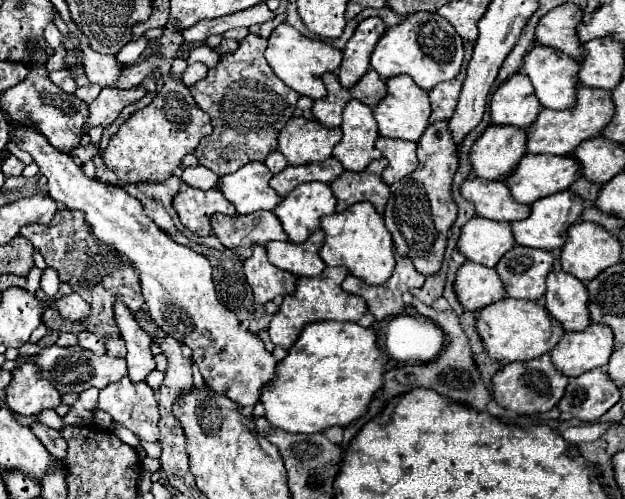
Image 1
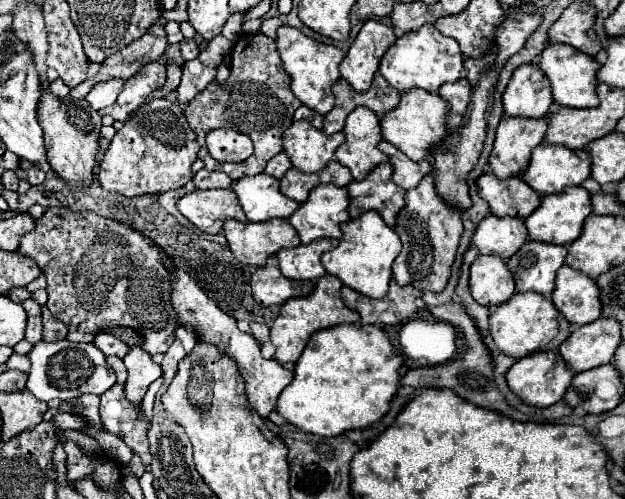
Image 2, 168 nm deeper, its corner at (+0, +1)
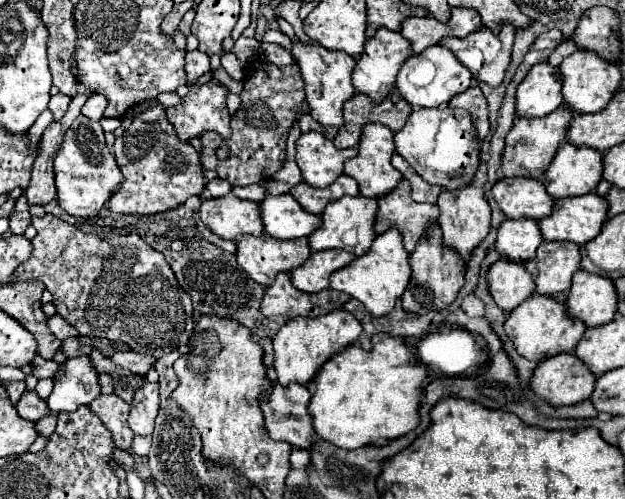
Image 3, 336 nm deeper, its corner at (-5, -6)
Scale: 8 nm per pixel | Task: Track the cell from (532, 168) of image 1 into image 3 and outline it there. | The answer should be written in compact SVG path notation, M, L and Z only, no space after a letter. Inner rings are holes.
M561 144L545 172L545 188L553 198L583 196L593 192L603 174L603 156L597 150Z

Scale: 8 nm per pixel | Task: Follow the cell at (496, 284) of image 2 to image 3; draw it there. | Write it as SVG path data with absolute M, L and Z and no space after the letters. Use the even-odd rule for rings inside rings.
M497 260L487 270L485 278L489 294L505 312L511 312L533 294L533 278L529 278L529 272L519 262L515 264L509 260Z

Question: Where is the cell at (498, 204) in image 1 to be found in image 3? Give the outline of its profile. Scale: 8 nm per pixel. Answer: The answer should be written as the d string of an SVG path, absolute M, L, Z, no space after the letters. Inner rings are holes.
M503 178L493 184L491 196L503 214L511 220L525 216L541 220L553 210L553 198L549 198L545 186L539 180Z

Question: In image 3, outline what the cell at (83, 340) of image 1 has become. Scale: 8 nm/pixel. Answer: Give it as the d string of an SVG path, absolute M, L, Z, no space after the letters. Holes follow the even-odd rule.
M129 350L129 352L115 352L115 354L111 356L111 362L113 362L115 366L121 366L121 368L133 372L133 374L145 376L147 370L151 368L151 364L155 364L155 358L145 356L145 354L137 354L137 352L131 352L131 350Z

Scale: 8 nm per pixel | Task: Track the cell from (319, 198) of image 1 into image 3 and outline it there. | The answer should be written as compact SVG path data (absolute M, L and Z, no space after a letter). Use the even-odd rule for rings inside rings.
M343 196L339 200L333 200L325 206L321 212L321 226L309 236L311 250L329 250L329 248L341 248L361 256L365 250L369 250L373 238L377 236L373 230L373 220L377 212L377 200L365 198L365 196Z

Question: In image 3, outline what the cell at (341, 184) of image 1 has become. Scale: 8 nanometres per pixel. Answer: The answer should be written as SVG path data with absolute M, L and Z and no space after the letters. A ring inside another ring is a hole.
M401 178L397 188L377 198L379 210L375 218L375 232L381 234L387 228L397 228L403 234L405 250L411 252L417 240L425 234L429 222L437 220L439 210L435 204L417 204L409 196L409 182Z

